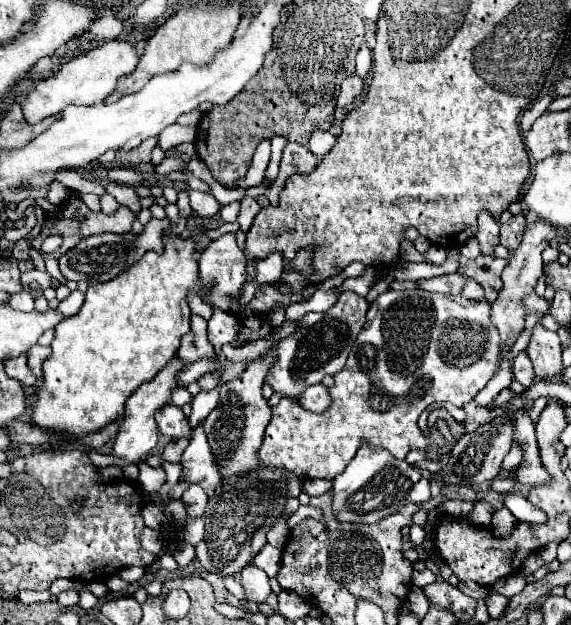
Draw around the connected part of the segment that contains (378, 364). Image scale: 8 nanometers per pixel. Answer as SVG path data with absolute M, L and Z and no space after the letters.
M387 290L369 306L367 322L351 348L347 364L335 376L335 386L329 390L333 404L325 412L313 414L291 400L281 398L273 408L273 418L265 430L259 458L269 468L285 468L299 478L325 480L333 480L347 468L363 440L387 448L395 458L405 460L409 450L427 446L423 432L417 428L419 414L433 402L447 400L455 406L471 402L495 376L499 354L501 338L489 318L489 302L469 300L463 294Z

